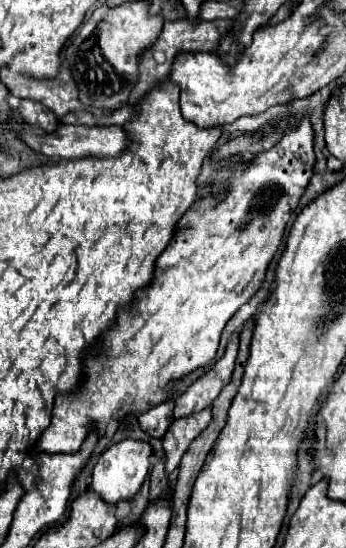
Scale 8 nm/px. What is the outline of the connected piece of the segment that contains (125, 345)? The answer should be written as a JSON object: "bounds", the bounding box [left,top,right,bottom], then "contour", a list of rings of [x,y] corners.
{"bounds":[39,114,315,452],"contour":[[[303,114],[295,124],[285,120],[281,124],[269,122],[267,126],[253,132],[253,136],[263,136],[271,130],[281,134],[281,140],[271,150],[253,154],[249,160],[241,158],[223,164],[217,170],[221,176],[227,174],[227,178],[219,182],[219,188],[225,192],[223,198],[217,198],[217,182],[213,182],[211,192],[195,202],[191,210],[187,210],[187,214],[179,220],[173,240],[157,258],[157,282],[139,294],[139,312],[135,310],[135,314],[119,314],[119,326],[107,334],[107,346],[103,346],[99,362],[91,362],[91,366],[87,366],[87,382],[73,394],[59,396],[55,400],[51,426],[39,438],[43,452],[77,452],[89,432],[87,424],[91,420],[97,424],[99,436],[103,436],[115,412],[119,412],[119,418],[123,420],[127,414],[143,412],[143,406],[147,404],[159,404],[161,400],[167,400],[167,384],[173,378],[181,378],[195,368],[207,366],[215,358],[225,324],[261,288],[267,268],[283,242],[285,226],[291,214],[297,210],[301,196],[313,176],[315,132],[309,122],[309,114]]]}

